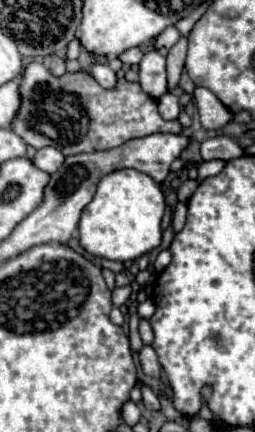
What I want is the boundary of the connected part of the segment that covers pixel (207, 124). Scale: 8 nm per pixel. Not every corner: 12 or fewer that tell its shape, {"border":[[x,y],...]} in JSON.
{"border":[[207,88],[193,97],[203,128],[219,130],[231,120],[229,110]]}

